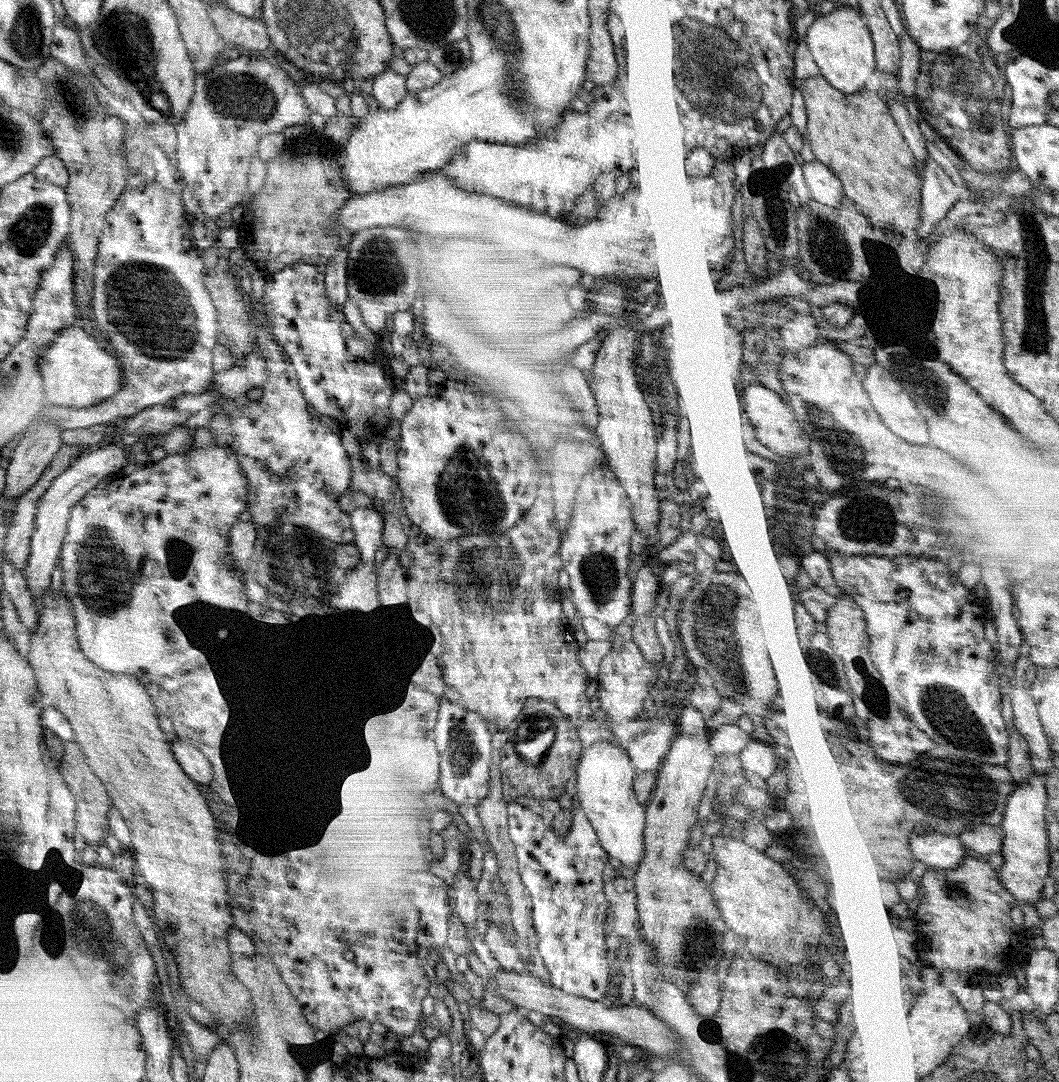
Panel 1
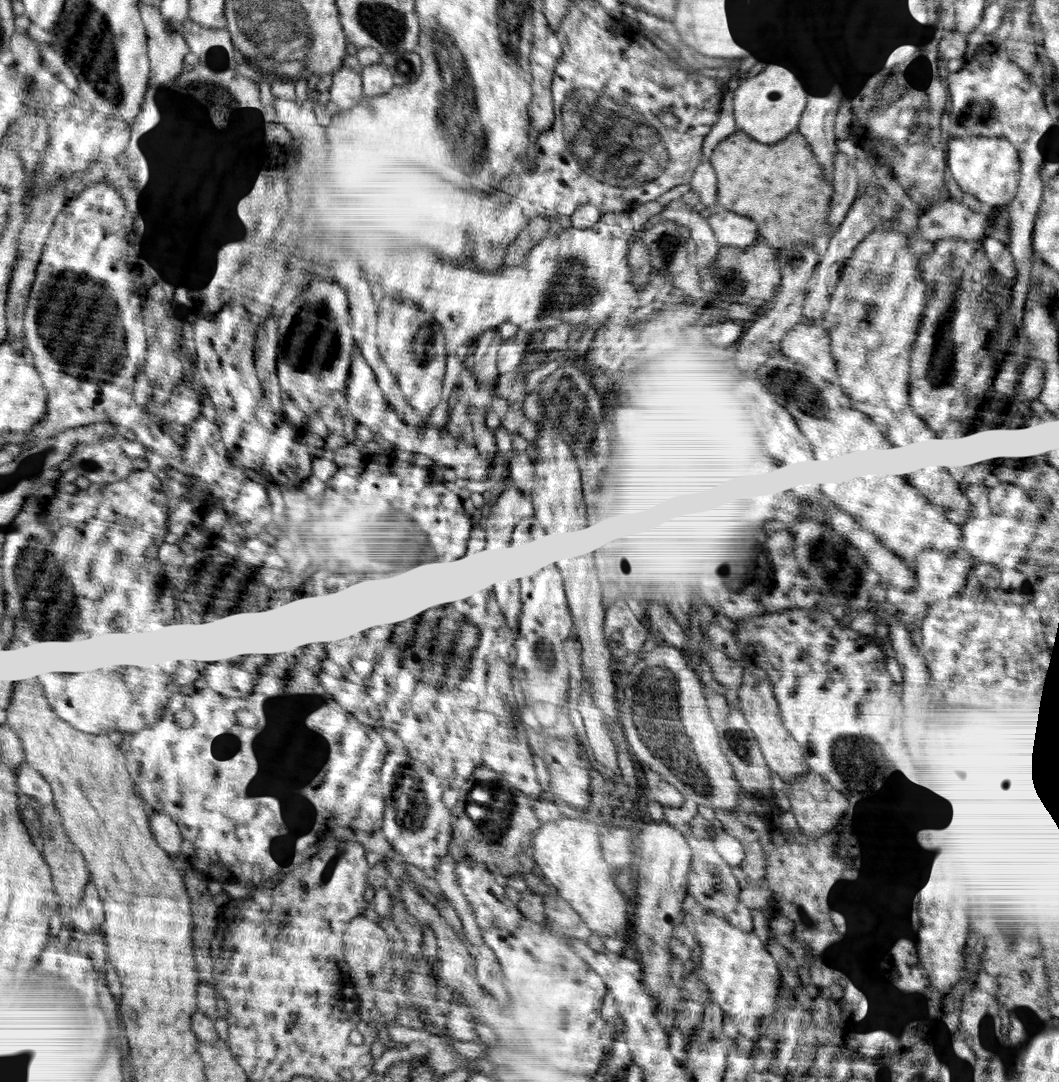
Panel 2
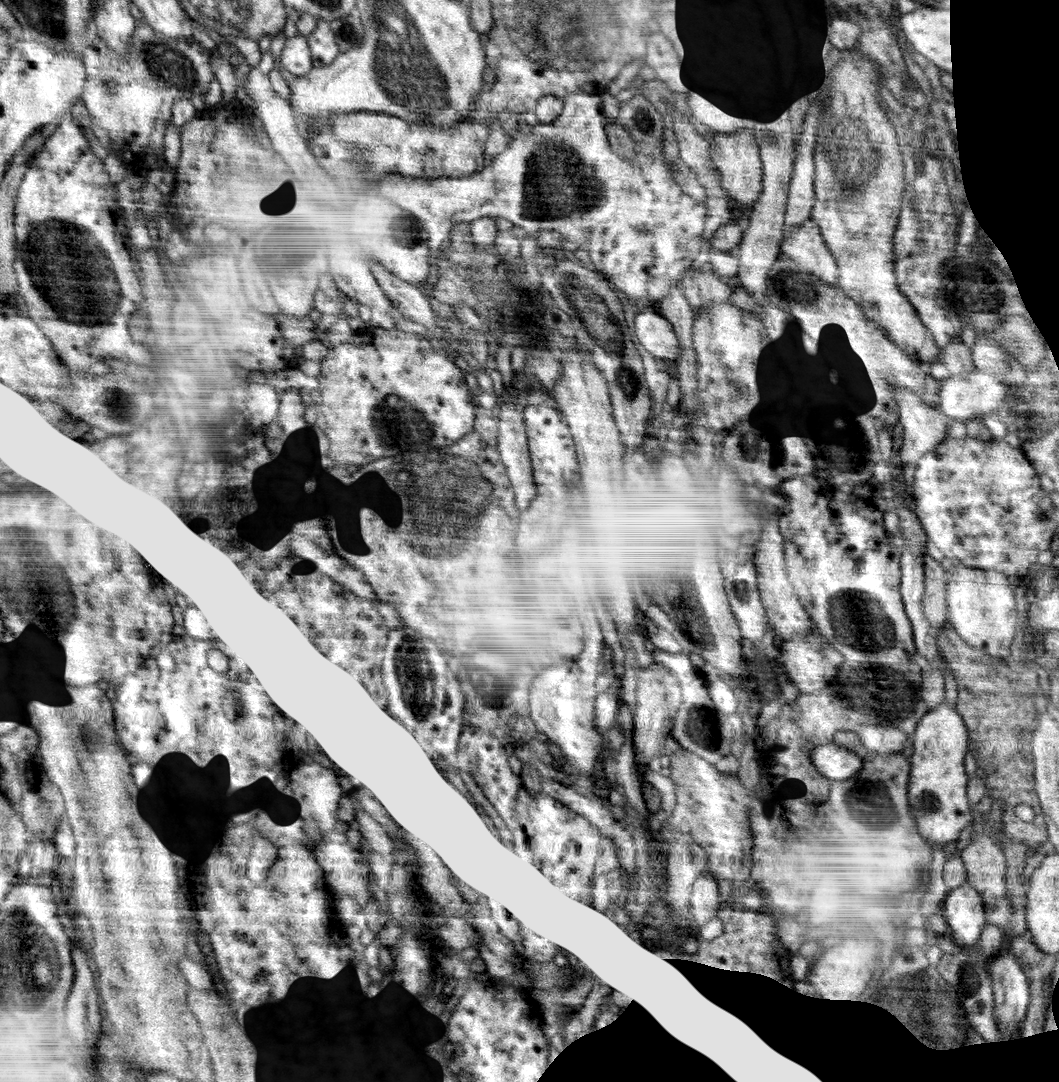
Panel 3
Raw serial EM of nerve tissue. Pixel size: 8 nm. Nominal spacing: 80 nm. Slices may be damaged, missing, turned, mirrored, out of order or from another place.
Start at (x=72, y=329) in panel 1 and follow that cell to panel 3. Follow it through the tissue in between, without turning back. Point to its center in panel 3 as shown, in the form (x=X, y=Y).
(x=15, y=347)

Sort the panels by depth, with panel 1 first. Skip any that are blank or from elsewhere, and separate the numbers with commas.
1, 2, 3

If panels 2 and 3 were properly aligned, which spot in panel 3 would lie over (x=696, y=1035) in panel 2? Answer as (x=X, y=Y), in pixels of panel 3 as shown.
(x=682, y=876)

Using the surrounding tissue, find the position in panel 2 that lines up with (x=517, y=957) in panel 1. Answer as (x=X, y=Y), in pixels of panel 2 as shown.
(x=488, y=1021)

